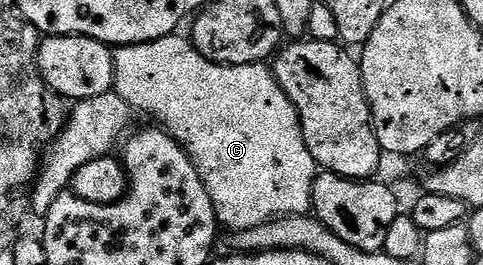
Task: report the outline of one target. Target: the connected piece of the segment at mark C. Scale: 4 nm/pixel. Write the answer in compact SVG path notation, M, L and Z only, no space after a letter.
M175 33L165 35L163 39L157 39L156 41L117 48L114 51L114 85L112 91L113 94L119 95L135 112L143 111L144 114L151 115L154 118L151 120L169 131L173 139L186 150L196 173L200 173L200 181L204 181L204 189L208 189L208 197L212 197L212 205L218 215L219 224L225 230L227 227L227 232L233 233L244 229L252 229L256 225L264 225L270 219L277 219L280 215L304 215L311 210L316 164L312 153L308 153L308 145L304 141L298 111L284 93L284 89L280 89L280 85L274 79L273 70L265 62L236 65L235 67L227 63L213 63L205 59L194 48L193 42L185 34Z

